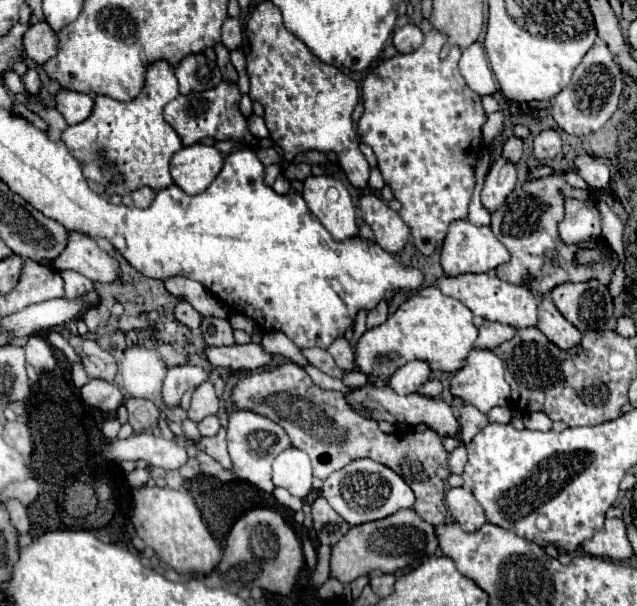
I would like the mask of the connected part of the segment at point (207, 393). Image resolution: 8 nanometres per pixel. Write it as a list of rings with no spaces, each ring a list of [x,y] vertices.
[[[203,382],[201,386],[195,388],[195,394],[191,398],[189,406],[189,418],[193,422],[201,422],[209,414],[217,414],[219,404],[217,404],[217,394],[211,382]]]

